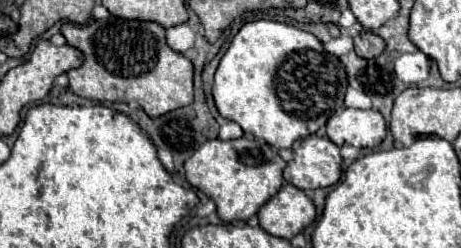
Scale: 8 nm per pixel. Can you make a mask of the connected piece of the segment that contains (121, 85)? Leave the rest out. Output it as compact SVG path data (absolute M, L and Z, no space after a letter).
M109 17L103 21L91 19L85 25L75 25L75 23L65 23L61 33L65 35L67 43L83 51L85 61L81 67L71 69L67 73L69 77L69 89L85 99L91 101L139 101L139 105L145 109L149 117L161 117L173 109L187 107L193 103L193 63L173 51L167 41L165 41L165 29L159 23L149 23L149 21L127 21L119 17Z

